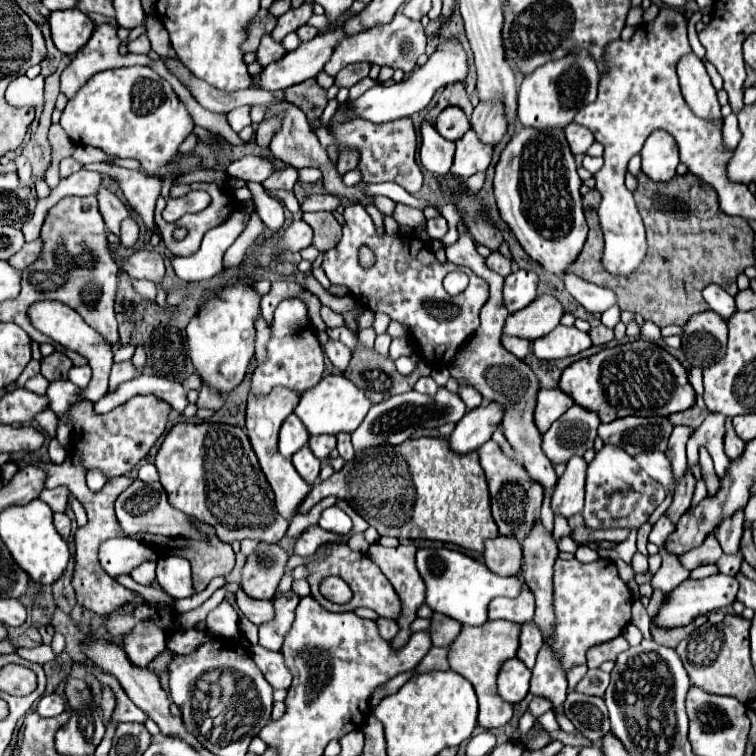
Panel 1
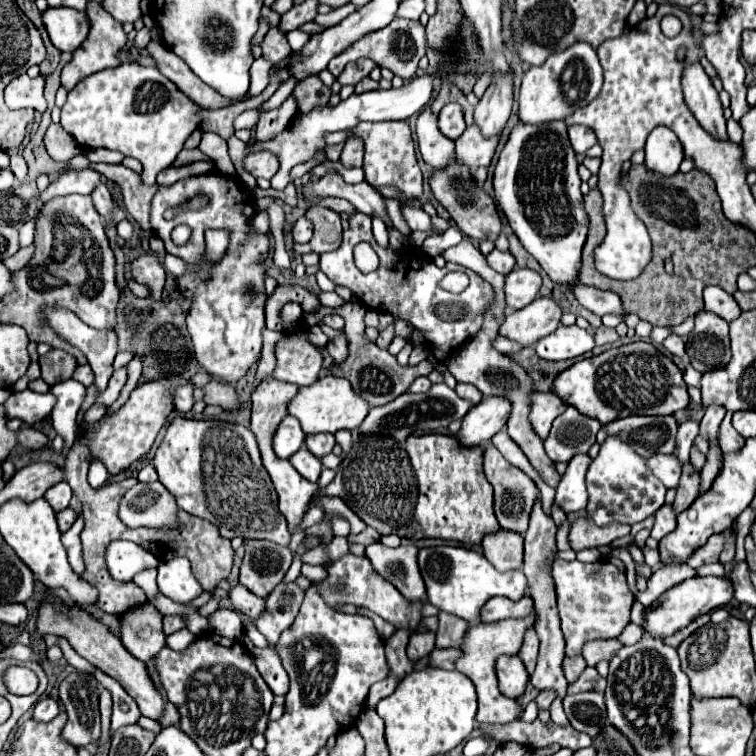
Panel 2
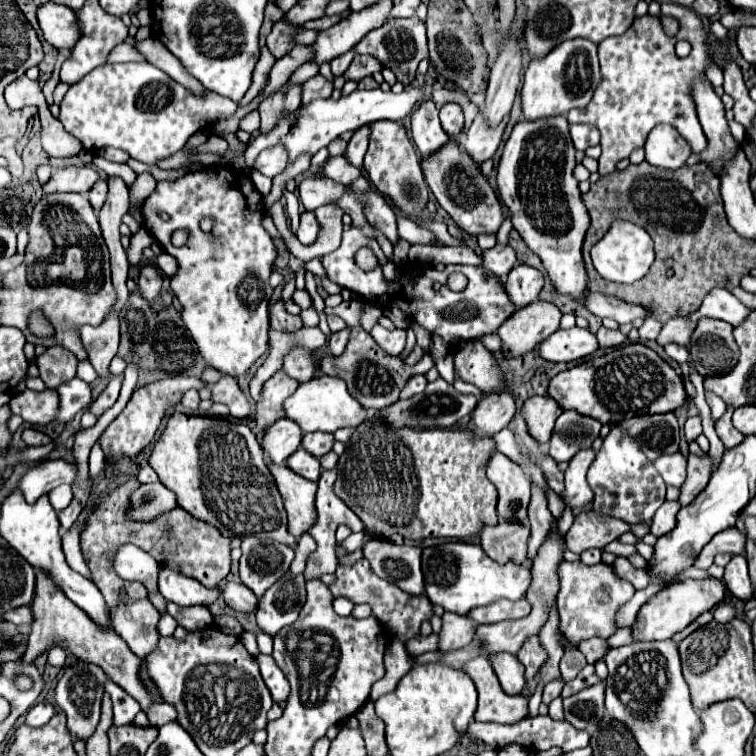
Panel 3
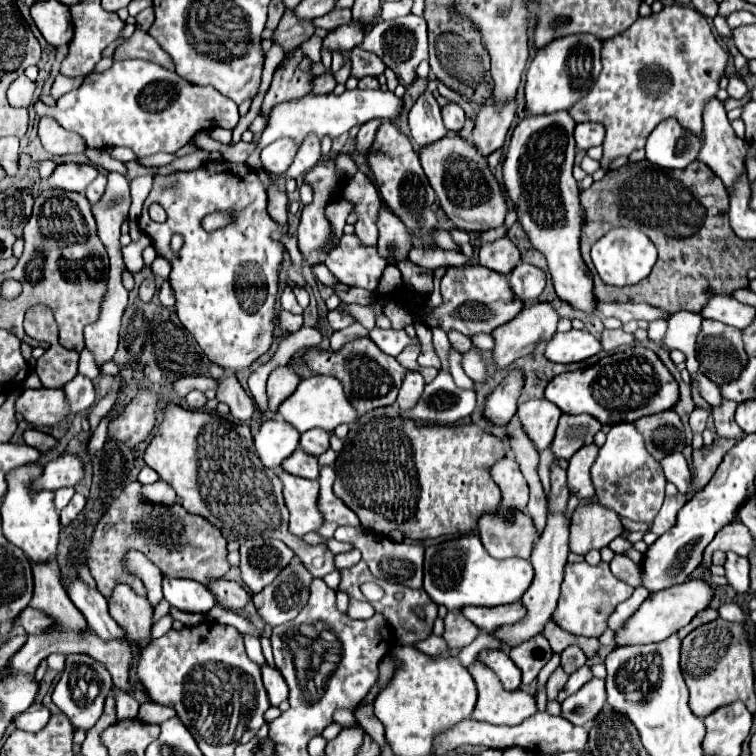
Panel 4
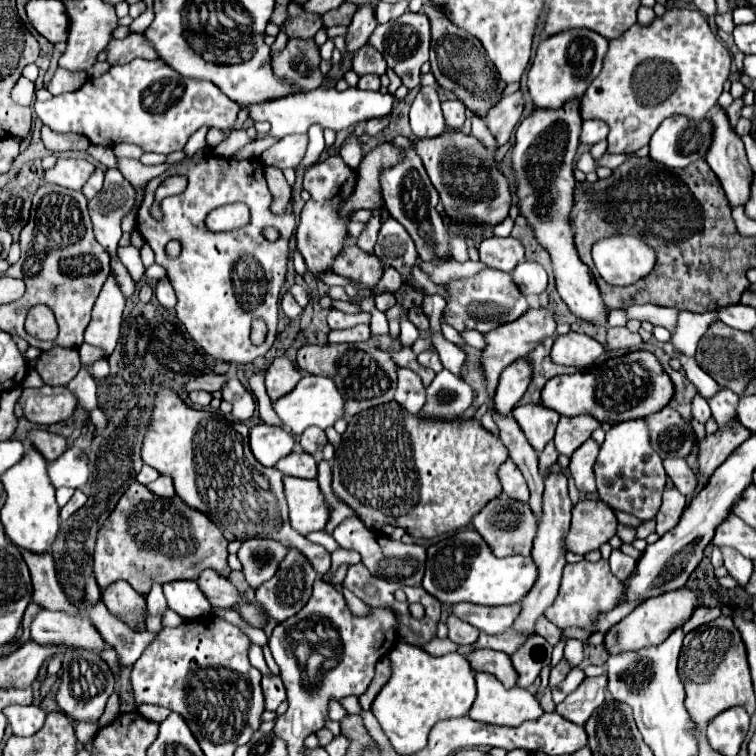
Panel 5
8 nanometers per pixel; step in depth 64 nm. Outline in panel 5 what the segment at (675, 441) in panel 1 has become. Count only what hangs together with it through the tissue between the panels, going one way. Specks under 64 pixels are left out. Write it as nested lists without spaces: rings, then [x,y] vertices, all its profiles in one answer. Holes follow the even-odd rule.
[[[696,394],[696,398],[694,398],[694,402],[692,402],[692,418],[694,420],[698,420],[700,424],[706,424],[708,420],[710,420],[710,408],[708,408],[708,402],[702,398],[702,396],[698,396]]]

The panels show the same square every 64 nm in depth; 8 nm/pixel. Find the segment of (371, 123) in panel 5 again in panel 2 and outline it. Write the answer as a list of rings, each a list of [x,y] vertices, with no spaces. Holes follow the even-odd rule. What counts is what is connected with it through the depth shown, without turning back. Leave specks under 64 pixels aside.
[[[350,136],[350,140],[346,140],[342,156],[340,156],[340,164],[344,168],[354,168],[354,166],[362,166],[362,156],[364,156],[364,144],[360,138]]]

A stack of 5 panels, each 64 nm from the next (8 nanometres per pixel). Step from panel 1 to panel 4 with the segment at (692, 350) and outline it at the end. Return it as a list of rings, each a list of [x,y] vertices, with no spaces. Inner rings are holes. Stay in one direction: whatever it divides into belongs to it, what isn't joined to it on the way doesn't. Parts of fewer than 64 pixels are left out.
[[[704,320],[698,334],[700,372],[714,384],[724,384],[740,374],[746,366],[746,352],[740,330],[716,320]]]

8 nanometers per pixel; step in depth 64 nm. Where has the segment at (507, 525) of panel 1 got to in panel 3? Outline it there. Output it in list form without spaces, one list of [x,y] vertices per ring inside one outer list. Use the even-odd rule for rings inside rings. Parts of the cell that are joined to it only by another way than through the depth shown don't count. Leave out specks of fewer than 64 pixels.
[[[494,452],[494,456],[488,460],[486,474],[498,490],[498,518],[526,524],[526,508],[532,490],[530,478],[518,464],[514,464],[500,452]]]

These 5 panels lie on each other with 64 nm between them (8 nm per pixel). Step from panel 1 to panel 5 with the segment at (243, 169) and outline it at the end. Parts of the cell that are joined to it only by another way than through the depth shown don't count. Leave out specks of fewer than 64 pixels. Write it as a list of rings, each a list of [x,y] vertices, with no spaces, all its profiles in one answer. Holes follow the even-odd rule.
[[[306,134],[284,136],[274,146],[270,146],[268,150],[264,150],[262,156],[260,156],[260,160],[262,160],[262,164],[274,166],[274,168],[280,168],[280,170],[294,168],[302,160],[306,144],[308,144],[308,136]]]

